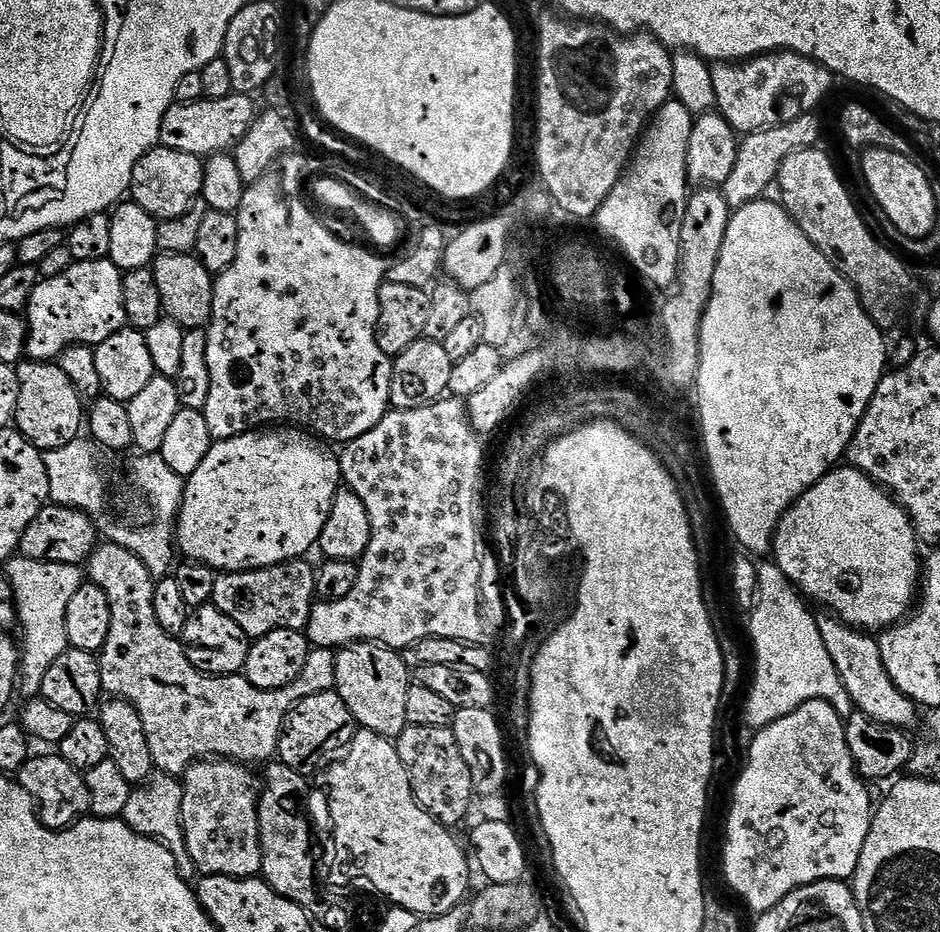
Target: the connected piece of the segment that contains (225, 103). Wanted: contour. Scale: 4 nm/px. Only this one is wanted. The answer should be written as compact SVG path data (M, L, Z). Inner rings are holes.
M233 94L226 98L207 98L189 104L173 103L162 118L160 144L170 150L182 150L182 154L194 154L201 158L218 156L235 149L256 120L258 107L251 95Z

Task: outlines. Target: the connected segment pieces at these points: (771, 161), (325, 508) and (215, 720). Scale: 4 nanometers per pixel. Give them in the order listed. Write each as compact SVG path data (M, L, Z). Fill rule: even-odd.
M805 114L794 118L785 124L779 124L766 130L749 132L740 140L738 158L734 162L734 171L722 186L722 191L729 208L735 210L753 204L767 193L768 189L777 183L780 167L790 154L803 148L817 147L821 142L820 135L824 128L820 125L819 115Z
M276 426L271 430L253 430L243 432L240 436L235 436L229 440L218 440L213 443L212 449L202 458L202 466L194 470L186 478L184 485L184 497L180 513L176 515L176 546L179 555L185 561L197 564L206 564L217 573L225 572L249 572L255 568L269 568L275 564L285 564L287 560L299 560L307 557L308 551L315 549L320 543L322 526L330 518L330 510L334 506L337 488L341 487L342 477L340 475L340 461L337 453L331 452L313 433L301 430L295 426Z
M107 542L97 546L86 561L86 576L91 583L106 590L106 598L110 598L110 634L106 646L98 653L102 689L109 697L129 700L134 710L138 710L146 742L150 742L152 763L167 776L183 777L189 764L208 757L234 760L249 766L256 766L259 760L271 761L277 755L288 711L302 698L335 689L338 662L337 649L334 648L312 648L302 674L298 674L290 686L278 690L258 690L258 686L251 684L242 674L207 676L200 672L186 658L184 645L179 639L168 636L166 630L158 626L154 616L156 580L150 570L146 570L130 550L122 550L122 546Z

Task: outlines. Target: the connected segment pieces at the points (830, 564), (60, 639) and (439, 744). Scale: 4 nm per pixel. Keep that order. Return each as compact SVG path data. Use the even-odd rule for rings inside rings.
M837 466L827 472L814 487L806 490L806 494L802 494L802 498L798 498L788 507L788 513L781 518L780 524L776 528L776 536L772 539L771 555L774 557L775 564L782 570L782 574L786 574L789 582L795 584L809 601L817 600L818 603L825 604L828 607L825 609L831 610L841 620L846 621L851 628L867 630L869 633L876 634L883 629L891 628L893 624L899 624L913 611L914 605L917 603L918 589L922 584L922 556L916 553L916 544L918 545L918 537L912 519L895 498L881 488L871 476L859 472L857 468Z
M21 556L13 557L5 564L4 574L12 588L17 621L24 634L24 644L22 640L20 652L18 694L24 700L37 699L47 671L69 649L66 638L66 609L71 598L74 598L75 591L84 583L84 574L79 565L42 563Z
M409 726L401 736L395 737L394 743L398 758L402 758L402 766L406 766L406 774L410 774L414 798L439 824L449 830L455 829L455 824L460 824L467 818L474 793L470 766L466 766L466 758L462 758L462 750L458 750L452 729Z

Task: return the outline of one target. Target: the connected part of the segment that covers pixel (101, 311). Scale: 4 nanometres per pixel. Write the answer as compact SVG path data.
M112 260L75 261L65 272L41 279L26 309L29 360L55 361L70 346L95 346L128 324L122 298L124 277Z

